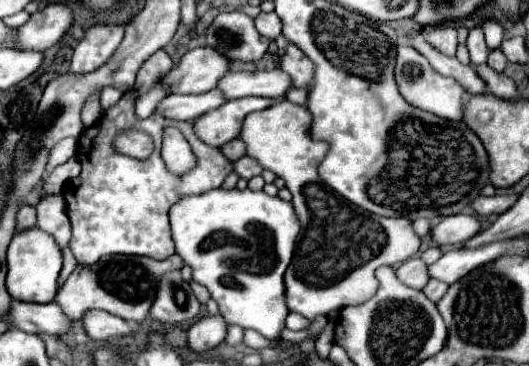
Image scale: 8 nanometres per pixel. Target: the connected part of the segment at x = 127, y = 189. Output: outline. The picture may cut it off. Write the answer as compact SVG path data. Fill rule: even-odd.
M124 95L118 105L106 111L106 115L86 129L78 143L78 161L82 163L82 173L70 181L64 191L68 217L72 223L72 239L70 247L74 257L80 263L92 265L102 255L146 255L152 259L166 259L174 253L174 241L170 235L168 209L184 195L206 193L210 189L220 187L224 177L230 173L230 161L218 153L218 147L210 147L202 143L188 121L170 121L160 115L150 115L144 121L134 117L134 101L130 95ZM166 127L176 127L186 135L186 141L192 145L196 153L196 167L182 177L176 177L166 171L160 159L160 145ZM138 129L152 137L154 153L148 159L134 159L118 153L112 147L112 141L118 133Z

